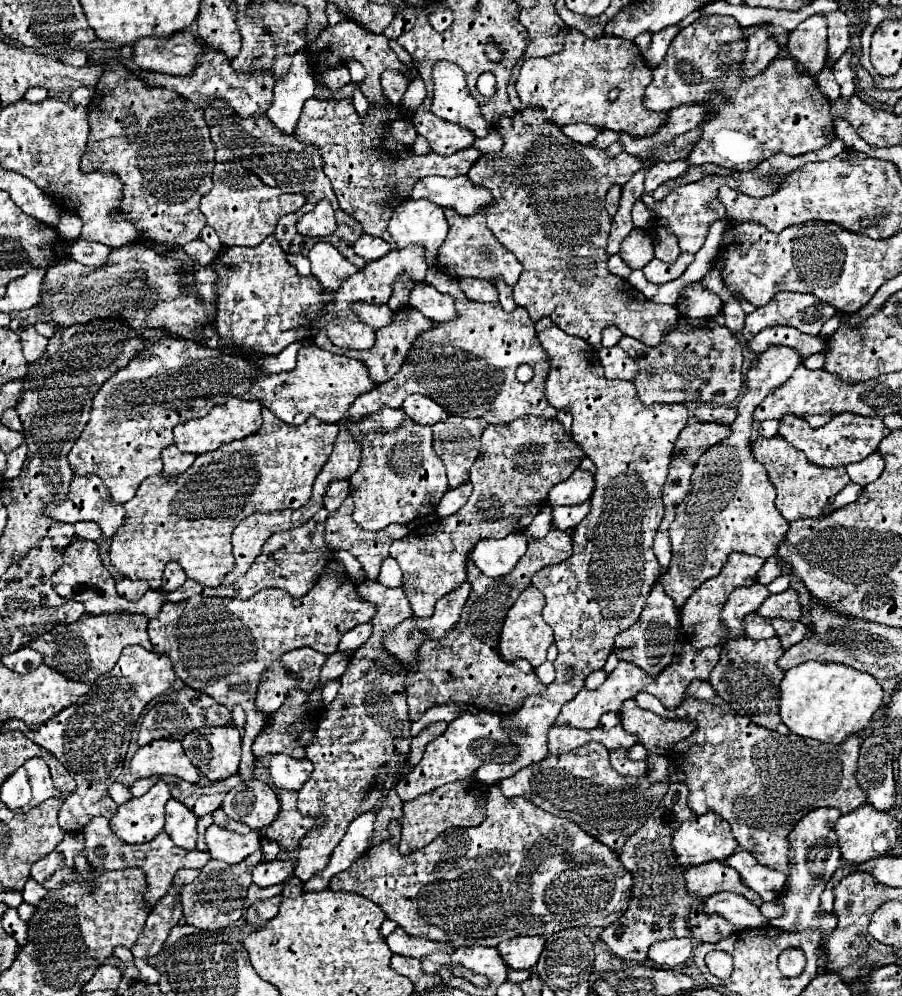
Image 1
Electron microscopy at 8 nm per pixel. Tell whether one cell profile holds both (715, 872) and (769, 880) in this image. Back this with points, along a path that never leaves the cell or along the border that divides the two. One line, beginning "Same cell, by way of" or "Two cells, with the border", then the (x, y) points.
Two cells, with the border (724, 862), (728, 867), (733, 867), (740, 874), (742, 883), (745, 883), (753, 892), (760, 895), (765, 902)

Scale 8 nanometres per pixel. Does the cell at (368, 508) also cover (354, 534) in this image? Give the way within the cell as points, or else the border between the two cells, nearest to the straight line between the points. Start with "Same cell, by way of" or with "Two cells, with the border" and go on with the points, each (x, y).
Two cells, with the border (351, 495), (355, 503), (352, 517), (360, 527), (368, 531), (379, 531), (393, 524), (411, 525)

